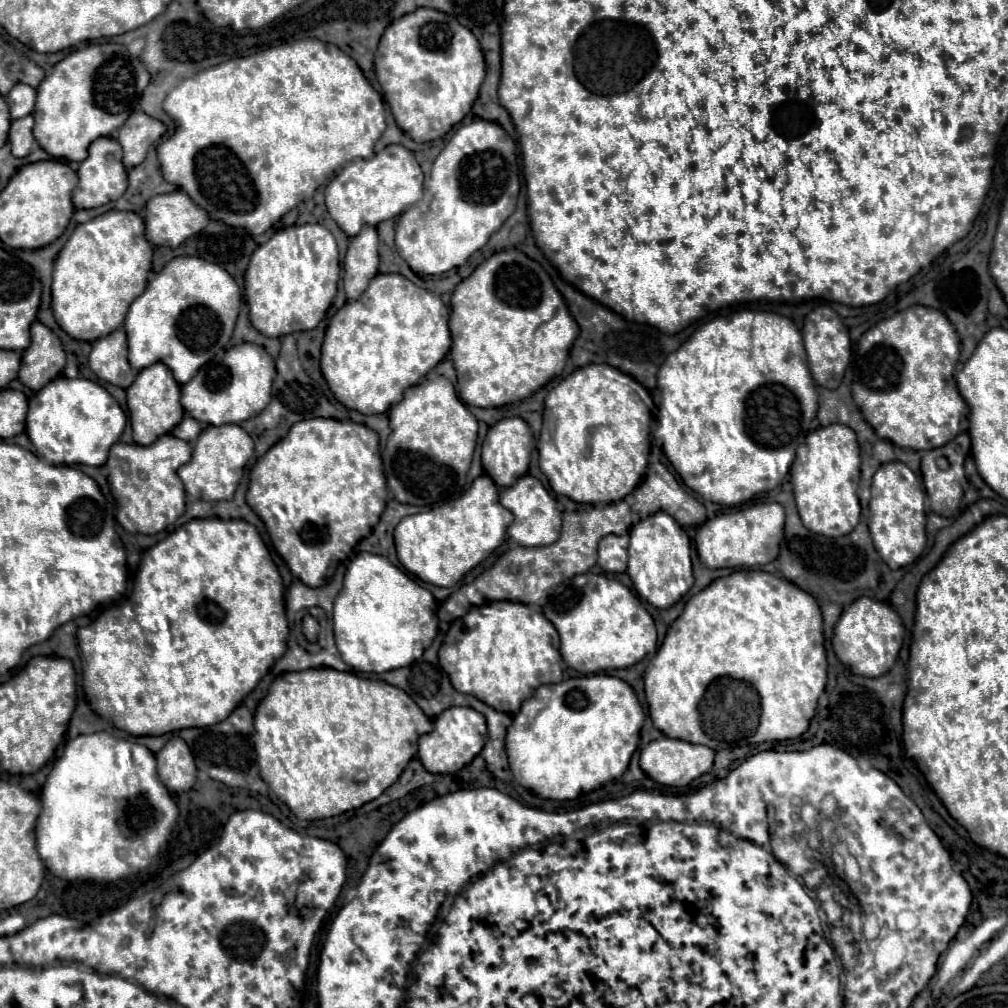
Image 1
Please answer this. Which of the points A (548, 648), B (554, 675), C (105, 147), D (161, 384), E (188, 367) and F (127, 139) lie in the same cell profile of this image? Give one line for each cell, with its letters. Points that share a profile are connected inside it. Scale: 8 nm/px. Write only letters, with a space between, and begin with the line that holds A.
A B
C
D
E
F

